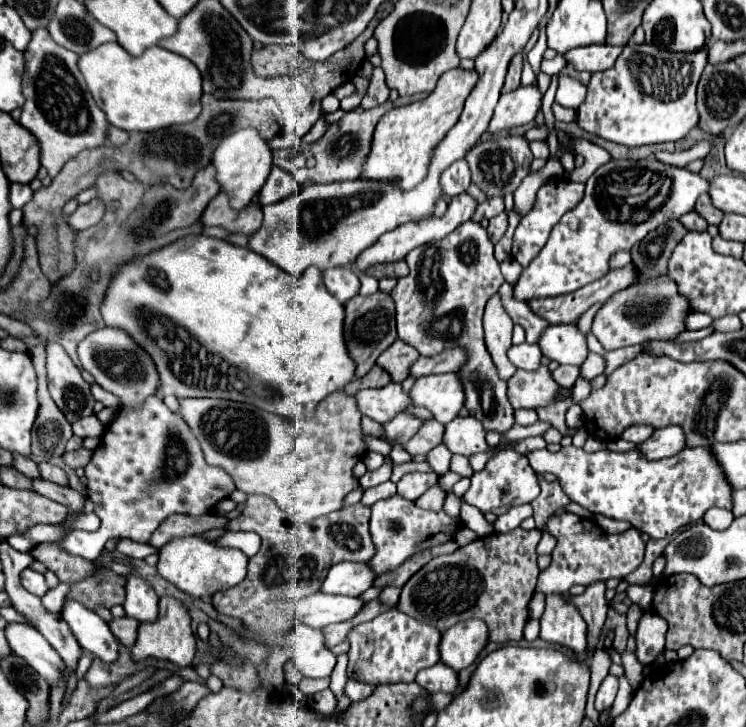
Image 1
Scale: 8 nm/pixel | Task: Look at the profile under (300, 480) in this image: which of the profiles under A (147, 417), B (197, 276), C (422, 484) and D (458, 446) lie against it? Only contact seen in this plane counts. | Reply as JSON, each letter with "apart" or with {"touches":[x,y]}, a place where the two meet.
{"A":{"touches":[202,450]},"B":{"touches":[262,408]},"C":"apart","D":"apart"}

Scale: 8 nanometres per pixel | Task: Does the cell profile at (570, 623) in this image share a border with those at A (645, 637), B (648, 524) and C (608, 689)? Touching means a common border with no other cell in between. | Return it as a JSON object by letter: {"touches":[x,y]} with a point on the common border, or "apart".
{"A":"apart","B":"apart","C":"apart"}

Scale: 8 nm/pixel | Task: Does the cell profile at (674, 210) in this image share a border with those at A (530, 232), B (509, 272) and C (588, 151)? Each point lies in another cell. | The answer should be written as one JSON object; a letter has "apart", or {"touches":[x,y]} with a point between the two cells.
{"A":{"touches":[555,225]},"B":{"touches":[519,277]},"C":{"touches":[597,168]}}

